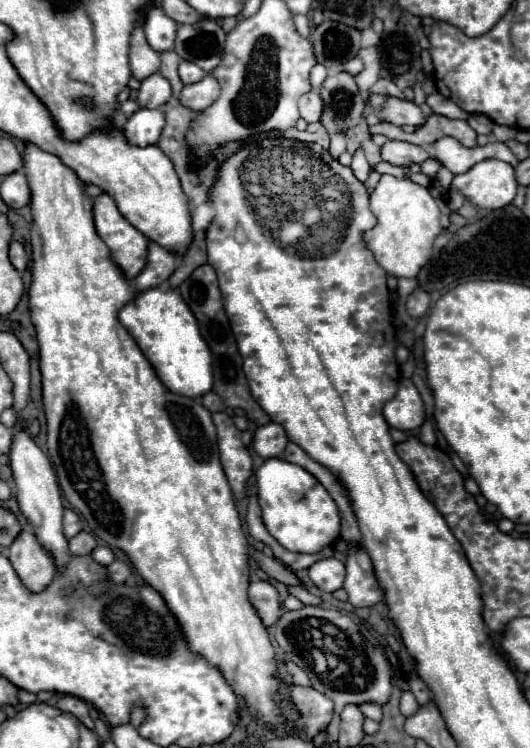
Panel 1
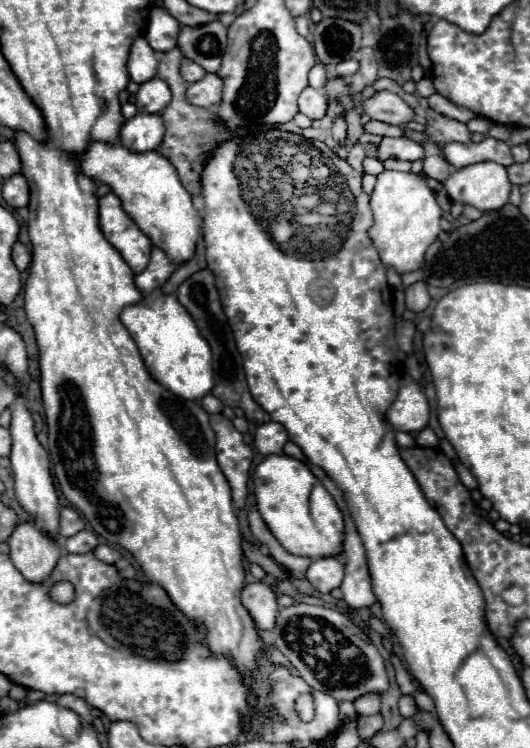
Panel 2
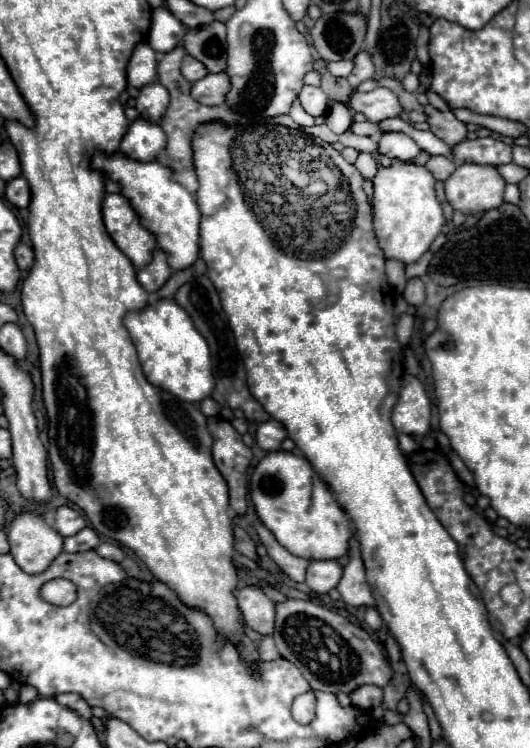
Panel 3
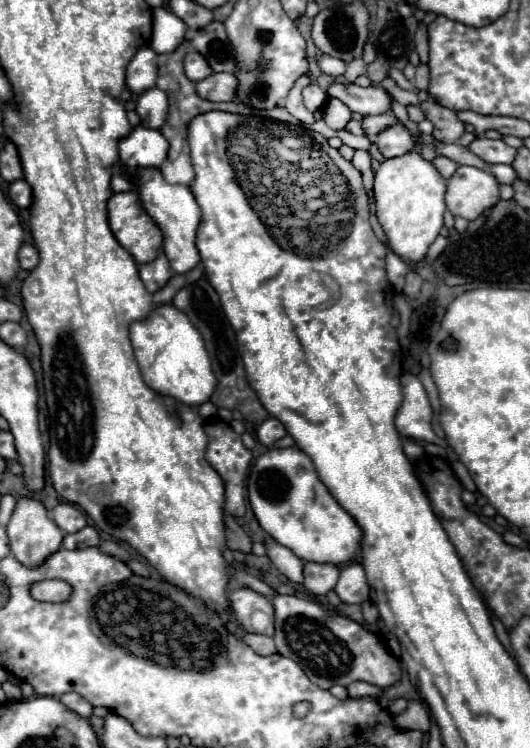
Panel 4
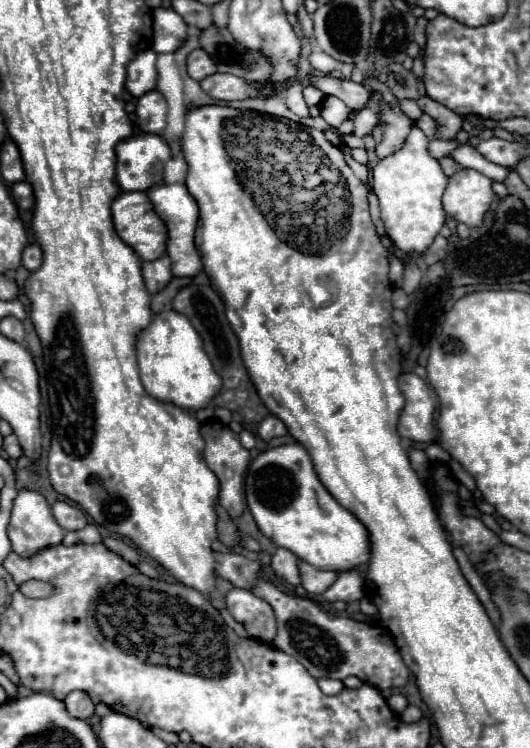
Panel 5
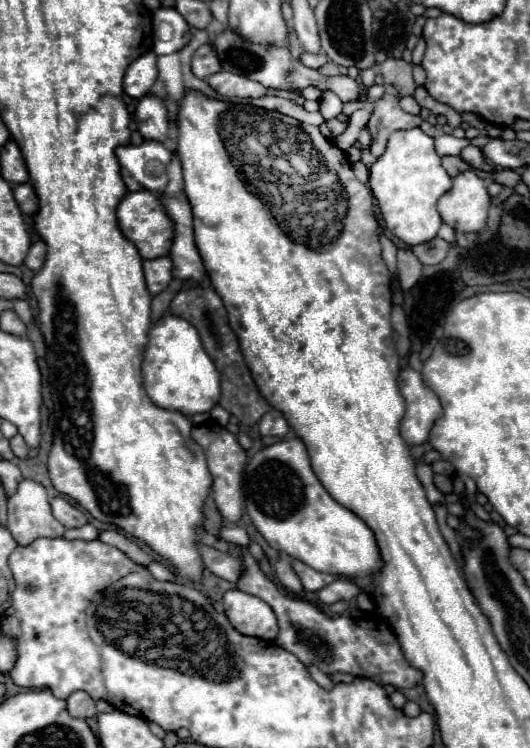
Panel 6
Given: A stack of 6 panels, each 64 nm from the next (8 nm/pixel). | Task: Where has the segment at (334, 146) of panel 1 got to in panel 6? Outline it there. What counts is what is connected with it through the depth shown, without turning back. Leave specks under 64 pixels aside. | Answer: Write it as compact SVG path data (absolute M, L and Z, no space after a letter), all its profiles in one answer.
M324 90L320 98L320 112L326 120L336 118L338 114L342 114L342 100L332 90Z

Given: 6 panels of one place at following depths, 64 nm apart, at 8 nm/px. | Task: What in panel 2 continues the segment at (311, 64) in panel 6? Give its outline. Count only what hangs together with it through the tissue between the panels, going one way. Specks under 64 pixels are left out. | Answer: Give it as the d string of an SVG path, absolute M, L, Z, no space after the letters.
M344 60L344 62L340 62L338 66L336 66L336 74L338 76L342 76L342 78L350 78L356 70L358 70L358 62L356 60Z

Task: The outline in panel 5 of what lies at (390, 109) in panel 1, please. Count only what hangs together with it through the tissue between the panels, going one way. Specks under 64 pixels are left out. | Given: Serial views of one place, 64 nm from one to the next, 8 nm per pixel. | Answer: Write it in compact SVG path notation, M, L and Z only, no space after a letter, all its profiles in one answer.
M308 76L310 84L322 90L324 94L338 96L348 108L360 110L370 102L370 92L364 88L364 84L356 84L346 78L334 78L334 76Z

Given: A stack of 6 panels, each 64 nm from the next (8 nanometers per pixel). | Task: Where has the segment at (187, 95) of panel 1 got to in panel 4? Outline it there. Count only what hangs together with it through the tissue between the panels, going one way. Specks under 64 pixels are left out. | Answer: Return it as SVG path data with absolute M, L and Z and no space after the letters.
M210 74L208 78L196 84L200 96L212 102L236 100L236 88L238 88L238 78L234 74Z

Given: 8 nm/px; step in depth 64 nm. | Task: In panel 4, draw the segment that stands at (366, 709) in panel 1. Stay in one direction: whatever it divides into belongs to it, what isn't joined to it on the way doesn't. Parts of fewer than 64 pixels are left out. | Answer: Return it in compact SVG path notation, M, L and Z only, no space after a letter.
M356 680L356 682L352 682L352 684L348 684L348 694L350 696L364 696L364 694L372 694L372 696L380 696L380 690L376 688L376 686L372 686L372 684L368 684L368 682L360 682L360 680Z

